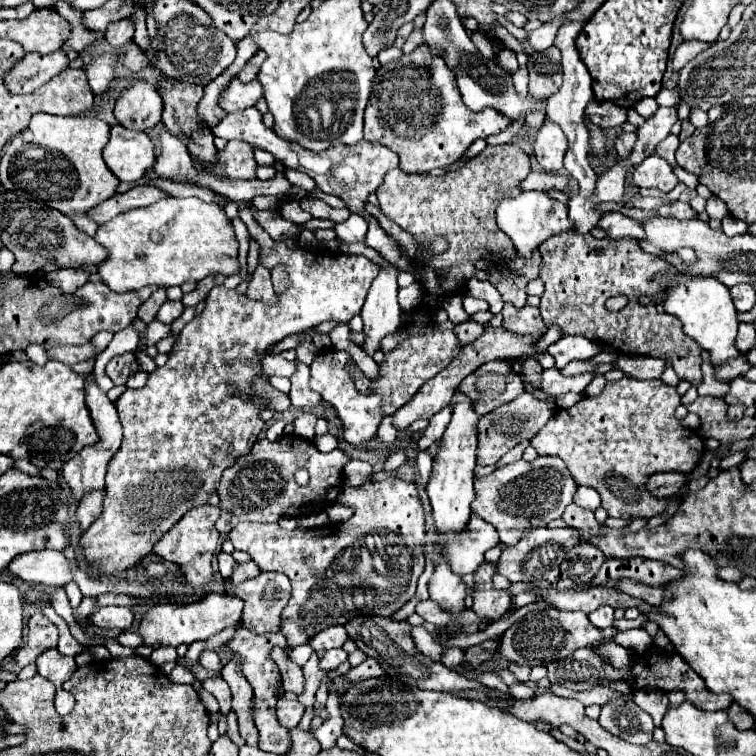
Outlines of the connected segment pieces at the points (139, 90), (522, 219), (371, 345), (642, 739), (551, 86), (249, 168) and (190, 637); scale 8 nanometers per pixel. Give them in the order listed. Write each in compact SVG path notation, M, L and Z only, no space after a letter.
M133 78L129 88L123 88L115 102L115 118L131 130L147 130L161 122L163 100L147 80Z
M529 190L529 192L521 192L519 196L503 198L497 206L495 216L497 216L499 228L513 240L517 254L523 256L523 258L529 258L533 248L537 248L549 236L573 228L573 224L567 218L567 206L557 202L555 198L551 198L543 190Z
M385 260L385 264L379 266L379 274L373 280L367 300L361 308L361 318L365 324L363 332L367 336L363 350L369 356L379 350L383 336L397 332L401 326L401 306L397 304L397 276L399 270L395 270L395 266Z
M611 698L601 708L599 724L631 744L647 744L653 738L653 720L633 700Z
M551 46L529 56L529 94L535 98L549 98L561 86L561 52Z
M231 140L221 152L217 152L215 166L201 162L195 162L195 166L219 176L245 178L245 180L253 180L257 170L257 162L253 158L253 146L243 140Z
M209 594L203 600L189 604L189 606L177 606L177 604L151 606L141 620L139 636L143 638L143 644L153 646L153 648L179 646L179 644L189 646L197 640L207 640L209 636L221 632L223 628L239 622L241 610L243 610L243 602L237 596L227 596L227 594Z

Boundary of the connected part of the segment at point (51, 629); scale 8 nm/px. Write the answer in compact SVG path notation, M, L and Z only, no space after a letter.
M35 612L29 622L29 634L27 634L27 644L23 648L17 650L15 654L15 662L25 668L29 664L33 664L37 660L39 654L43 654L49 648L57 648L57 640L59 640L59 630L57 626L47 620L41 612Z

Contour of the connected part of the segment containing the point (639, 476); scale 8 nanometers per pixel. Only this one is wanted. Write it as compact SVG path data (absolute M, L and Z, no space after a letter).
M621 378L607 382L597 396L587 396L571 408L557 408L531 444L539 456L561 458L579 486L595 488L609 516L651 518L665 510L667 500L651 498L645 490L647 476L655 472L691 472L705 448L703 438L695 430L683 428L675 418L679 404L677 390L661 380Z

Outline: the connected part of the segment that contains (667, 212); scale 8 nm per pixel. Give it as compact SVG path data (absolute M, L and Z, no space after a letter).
M679 200L675 204L671 204L671 206L661 206L657 210L657 214L661 214L661 216L675 216L679 220L693 220L693 218L697 218L697 212L687 202L679 202Z

